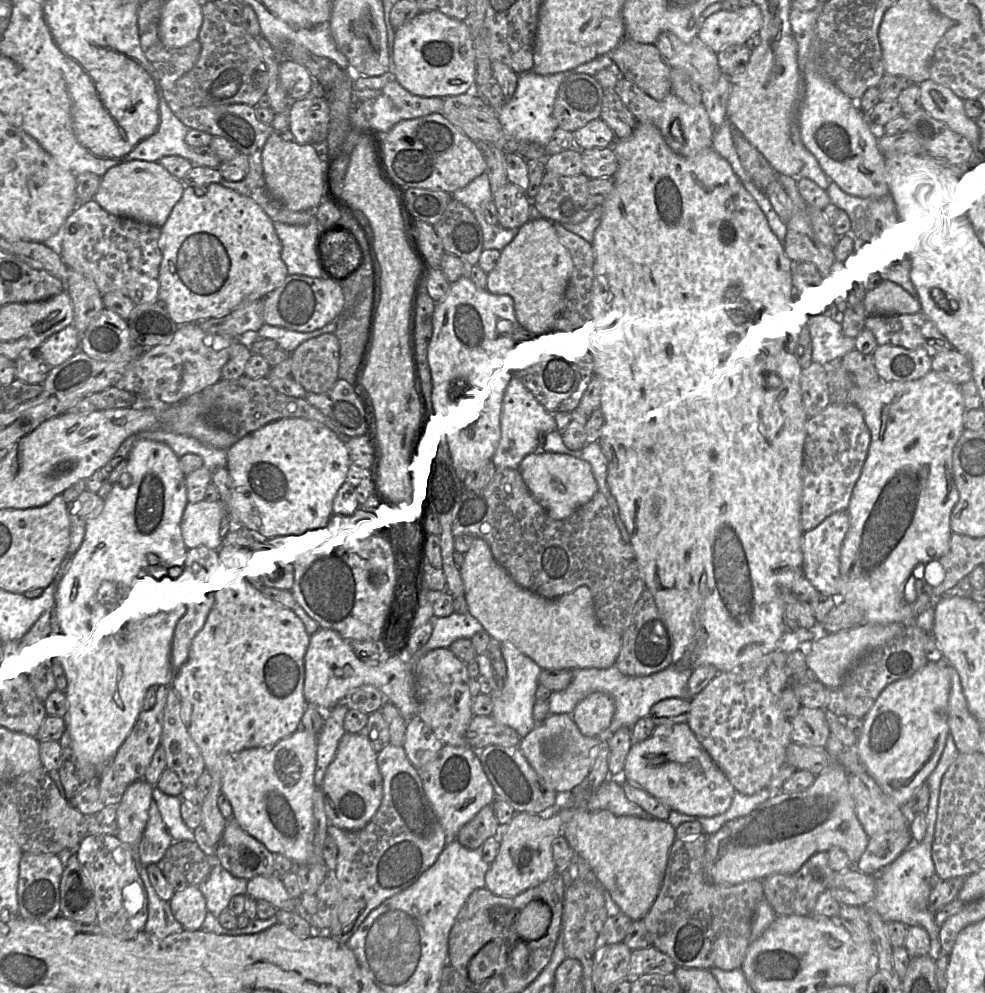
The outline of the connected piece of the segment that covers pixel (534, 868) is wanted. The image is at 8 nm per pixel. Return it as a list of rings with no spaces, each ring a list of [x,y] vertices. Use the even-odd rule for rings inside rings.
[[[526,812],[515,813],[511,822],[501,827],[499,851],[486,872],[485,888],[497,896],[514,897],[539,885],[557,871],[551,845],[561,835],[561,824],[558,812],[549,818]]]

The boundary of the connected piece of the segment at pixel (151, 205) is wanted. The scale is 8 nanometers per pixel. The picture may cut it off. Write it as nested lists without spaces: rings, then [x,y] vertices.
[[[130,160],[110,168],[102,176],[94,198],[105,210],[133,220],[162,227],[181,199],[185,185],[159,162]]]

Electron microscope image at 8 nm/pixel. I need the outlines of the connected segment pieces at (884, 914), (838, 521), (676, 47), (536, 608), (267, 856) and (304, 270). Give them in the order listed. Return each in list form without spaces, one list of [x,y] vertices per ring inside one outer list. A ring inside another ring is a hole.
[[[949,734],[940,756],[938,764],[925,781],[929,787],[929,802],[925,810],[926,832],[924,838],[910,845],[892,863],[887,865],[875,876],[875,896],[870,904],[866,905],[875,909],[885,923],[901,922],[907,927],[919,926],[926,930],[930,938],[929,955],[936,960],[941,954],[939,942],[939,929],[935,922],[935,915],[928,910],[928,899],[931,891],[930,877],[935,873],[935,867],[931,856],[932,842],[937,818],[940,785],[942,777],[948,767],[957,758],[959,752],[952,736]]]
[[[847,510],[838,511],[814,528],[805,531],[802,536],[803,574],[816,590],[828,596],[839,597],[840,550],[849,524]]]
[[[663,32],[654,44],[662,60],[671,68],[682,70],[693,81],[703,87],[710,87],[722,75],[717,54],[708,48],[697,36],[689,43],[682,42],[675,34]]]
[[[473,537],[463,555],[459,572],[468,611],[491,638],[509,641],[542,669],[605,669],[615,664],[621,636],[599,624],[587,586],[579,586],[557,597],[540,596],[518,584],[497,562],[481,537]]]
[[[227,819],[215,855],[223,868],[237,878],[275,874],[274,854],[263,843],[244,831],[234,819]]]
[[[311,221],[305,226],[281,222],[273,222],[273,225],[282,245],[281,258],[287,266],[288,275],[326,279],[318,266],[314,250],[317,234],[323,228],[319,221]]]

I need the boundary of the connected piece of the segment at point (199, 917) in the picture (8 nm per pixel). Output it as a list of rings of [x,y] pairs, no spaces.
[[[188,885],[169,901],[172,914],[184,930],[200,930],[208,912],[206,899],[198,886]]]

